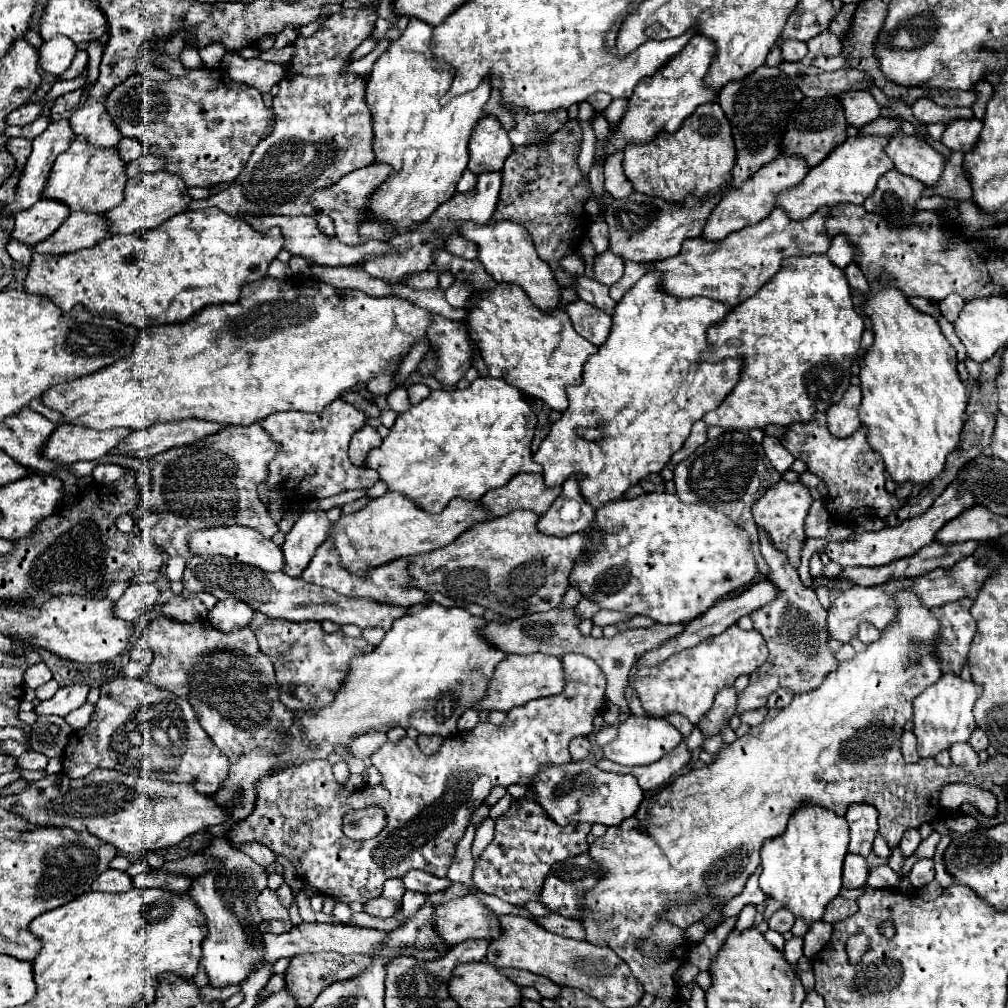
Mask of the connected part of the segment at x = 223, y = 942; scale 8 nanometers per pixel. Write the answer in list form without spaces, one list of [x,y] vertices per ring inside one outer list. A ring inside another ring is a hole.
[[[216,839],[206,849],[208,855],[220,859],[224,867],[212,869],[192,881],[190,897],[202,909],[206,917],[206,925],[210,935],[202,943],[202,959],[200,967],[208,973],[210,987],[230,987],[242,985],[246,977],[262,963],[264,947],[262,947],[262,933],[258,925],[262,923],[262,915],[258,915],[256,897],[262,889],[266,889],[266,871],[254,863],[248,855],[236,851],[226,839]]]

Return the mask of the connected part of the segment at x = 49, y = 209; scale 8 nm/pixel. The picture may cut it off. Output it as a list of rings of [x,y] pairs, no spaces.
[[[40,199],[40,203],[32,205],[26,211],[16,213],[16,225],[12,237],[34,247],[40,241],[48,239],[70,215],[70,207],[62,201]]]

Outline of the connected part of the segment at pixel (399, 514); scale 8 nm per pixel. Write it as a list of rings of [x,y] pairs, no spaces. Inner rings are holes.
[[[388,491],[386,495],[372,499],[364,509],[354,515],[340,517],[330,537],[340,553],[340,563],[348,571],[356,575],[364,575],[370,567],[378,567],[388,563],[390,559],[398,557],[412,557],[420,553],[428,553],[440,547],[450,545],[458,539],[466,529],[482,523],[490,517],[480,501],[466,501],[466,499],[452,499],[442,513],[428,513],[422,511],[418,505],[410,503],[410,499],[398,491]]]

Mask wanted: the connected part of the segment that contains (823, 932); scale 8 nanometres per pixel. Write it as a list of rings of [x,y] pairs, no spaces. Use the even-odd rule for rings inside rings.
[[[826,921],[812,923],[808,933],[804,935],[804,955],[812,959],[832,937],[832,925]]]

